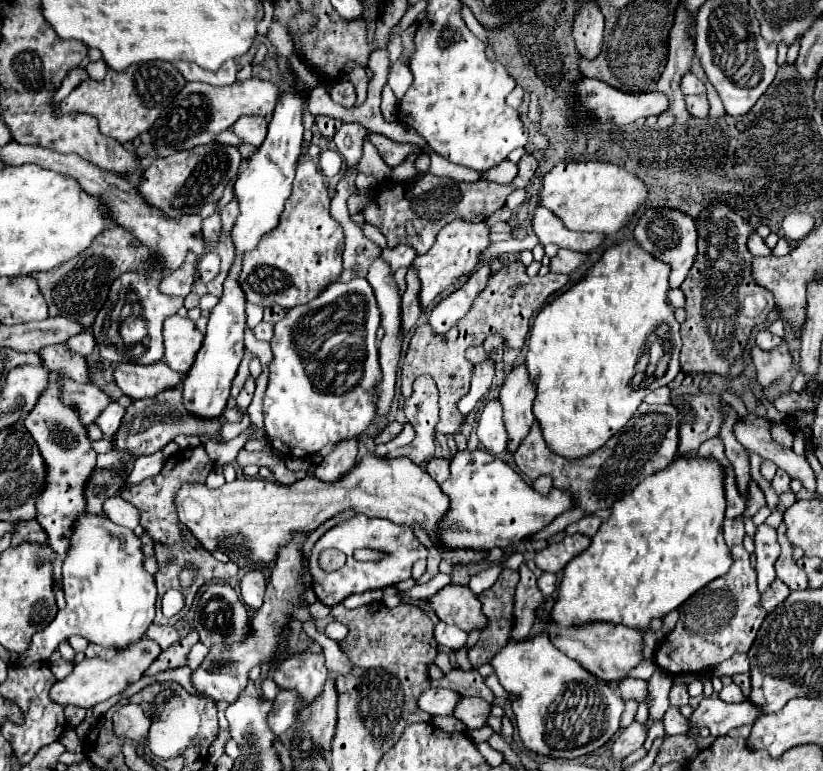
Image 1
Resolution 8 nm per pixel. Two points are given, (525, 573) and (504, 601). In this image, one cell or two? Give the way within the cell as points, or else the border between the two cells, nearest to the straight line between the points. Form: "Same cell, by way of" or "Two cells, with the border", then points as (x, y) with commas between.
Two cells, with the border (512, 640), (512, 629), (515, 625), (515, 592), (517, 584), (519, 583), (518, 571)

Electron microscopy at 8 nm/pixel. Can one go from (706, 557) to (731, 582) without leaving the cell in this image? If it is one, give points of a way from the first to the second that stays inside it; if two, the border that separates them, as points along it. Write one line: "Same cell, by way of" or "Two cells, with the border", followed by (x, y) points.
Two cells, with the border (678, 610), (696, 591), (705, 587), (714, 579), (725, 575), (730, 570), (733, 563), (732, 554), (722, 535), (722, 525), (725, 518)

